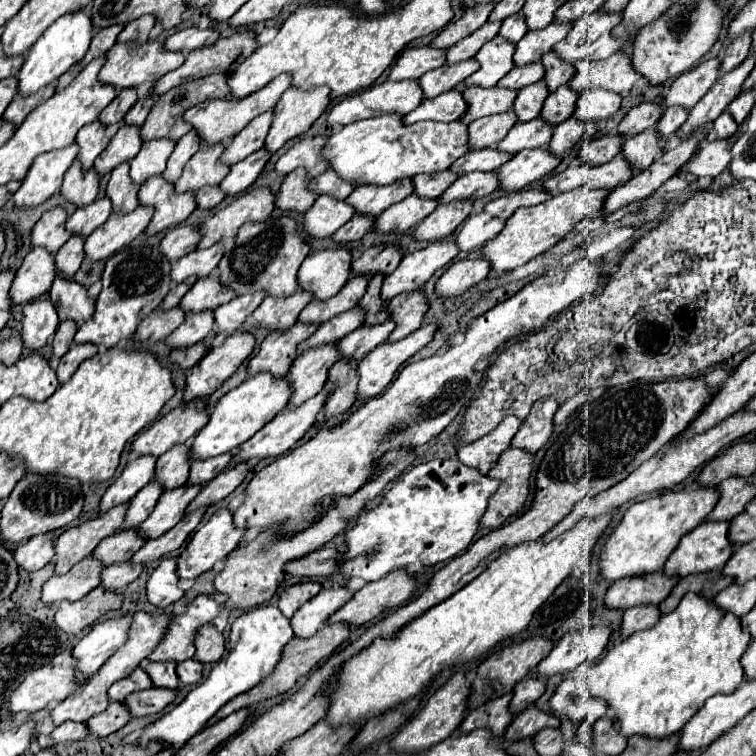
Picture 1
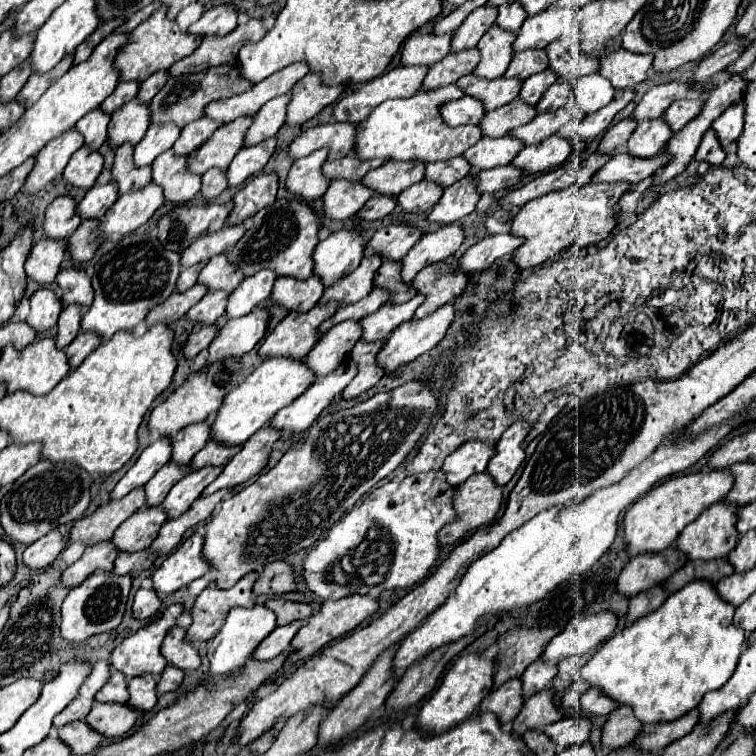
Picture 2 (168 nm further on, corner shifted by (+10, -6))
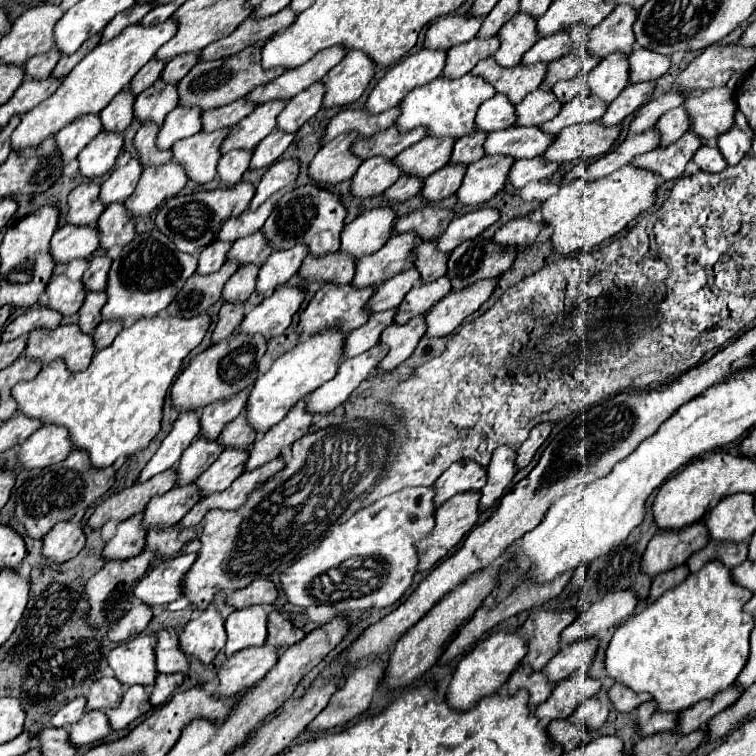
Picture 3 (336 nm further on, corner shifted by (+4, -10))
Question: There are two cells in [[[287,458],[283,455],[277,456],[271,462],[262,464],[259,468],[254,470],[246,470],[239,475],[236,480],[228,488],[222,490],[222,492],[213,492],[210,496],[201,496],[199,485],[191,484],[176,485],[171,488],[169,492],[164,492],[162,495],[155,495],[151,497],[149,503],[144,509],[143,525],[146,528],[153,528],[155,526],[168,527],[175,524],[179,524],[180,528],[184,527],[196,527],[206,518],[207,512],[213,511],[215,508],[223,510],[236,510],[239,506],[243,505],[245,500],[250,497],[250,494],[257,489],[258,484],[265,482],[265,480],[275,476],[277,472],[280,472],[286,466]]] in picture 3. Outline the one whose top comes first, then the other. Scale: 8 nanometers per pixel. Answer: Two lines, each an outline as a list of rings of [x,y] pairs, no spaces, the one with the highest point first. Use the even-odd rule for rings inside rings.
[[[283,455],[277,456],[271,462],[262,464],[254,470],[246,470],[239,475],[236,480],[228,488],[222,492],[213,492],[210,496],[202,497],[195,506],[183,516],[179,521],[180,528],[196,527],[206,518],[207,512],[213,511],[215,508],[223,510],[236,510],[243,505],[245,500],[250,497],[250,494],[257,489],[258,484],[275,476],[286,466],[287,458]]]
[[[176,485],[169,492],[151,497],[144,509],[143,525],[146,528],[155,526],[173,526],[202,499],[199,485]]]

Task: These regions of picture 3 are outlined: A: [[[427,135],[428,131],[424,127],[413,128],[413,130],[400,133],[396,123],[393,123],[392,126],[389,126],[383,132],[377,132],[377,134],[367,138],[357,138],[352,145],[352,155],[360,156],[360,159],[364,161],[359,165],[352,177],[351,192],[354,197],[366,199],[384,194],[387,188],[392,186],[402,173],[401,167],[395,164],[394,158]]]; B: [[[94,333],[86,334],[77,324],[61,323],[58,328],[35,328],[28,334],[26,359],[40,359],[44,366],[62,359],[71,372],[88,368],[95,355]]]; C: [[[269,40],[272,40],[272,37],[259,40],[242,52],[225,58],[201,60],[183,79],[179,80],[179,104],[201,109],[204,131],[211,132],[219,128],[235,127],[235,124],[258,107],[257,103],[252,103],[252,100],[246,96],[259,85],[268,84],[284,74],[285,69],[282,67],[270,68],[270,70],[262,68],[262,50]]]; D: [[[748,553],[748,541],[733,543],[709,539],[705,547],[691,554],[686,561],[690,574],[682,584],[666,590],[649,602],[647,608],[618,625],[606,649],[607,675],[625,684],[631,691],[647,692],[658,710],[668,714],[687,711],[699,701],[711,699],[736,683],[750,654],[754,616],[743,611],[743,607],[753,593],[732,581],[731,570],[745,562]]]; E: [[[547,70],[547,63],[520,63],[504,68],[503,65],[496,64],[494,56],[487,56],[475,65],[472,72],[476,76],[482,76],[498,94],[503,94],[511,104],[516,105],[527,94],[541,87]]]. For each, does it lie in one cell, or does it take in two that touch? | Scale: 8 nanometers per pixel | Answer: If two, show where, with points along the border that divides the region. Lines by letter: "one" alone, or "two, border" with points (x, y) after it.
A: two, border (393, 159), (377, 154), (364, 160)
B: one
C: two, border (245, 96), (243, 95), (224, 105), (202, 111)
D: two, border (730, 570), (718, 559), (712, 559), (696, 571), (690, 573)
E: one

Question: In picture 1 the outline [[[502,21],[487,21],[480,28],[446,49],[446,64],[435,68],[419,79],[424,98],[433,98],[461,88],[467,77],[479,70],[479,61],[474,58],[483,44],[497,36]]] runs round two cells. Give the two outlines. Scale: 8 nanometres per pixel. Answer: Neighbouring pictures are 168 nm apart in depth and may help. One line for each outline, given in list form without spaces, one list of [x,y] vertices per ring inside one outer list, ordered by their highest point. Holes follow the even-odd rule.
[[[487,21],[480,28],[446,49],[446,64],[455,64],[476,56],[483,44],[497,36],[502,21]]]
[[[468,58],[455,64],[443,64],[431,70],[419,79],[424,98],[433,98],[454,89],[461,88],[467,77],[479,70],[480,64],[476,58]]]

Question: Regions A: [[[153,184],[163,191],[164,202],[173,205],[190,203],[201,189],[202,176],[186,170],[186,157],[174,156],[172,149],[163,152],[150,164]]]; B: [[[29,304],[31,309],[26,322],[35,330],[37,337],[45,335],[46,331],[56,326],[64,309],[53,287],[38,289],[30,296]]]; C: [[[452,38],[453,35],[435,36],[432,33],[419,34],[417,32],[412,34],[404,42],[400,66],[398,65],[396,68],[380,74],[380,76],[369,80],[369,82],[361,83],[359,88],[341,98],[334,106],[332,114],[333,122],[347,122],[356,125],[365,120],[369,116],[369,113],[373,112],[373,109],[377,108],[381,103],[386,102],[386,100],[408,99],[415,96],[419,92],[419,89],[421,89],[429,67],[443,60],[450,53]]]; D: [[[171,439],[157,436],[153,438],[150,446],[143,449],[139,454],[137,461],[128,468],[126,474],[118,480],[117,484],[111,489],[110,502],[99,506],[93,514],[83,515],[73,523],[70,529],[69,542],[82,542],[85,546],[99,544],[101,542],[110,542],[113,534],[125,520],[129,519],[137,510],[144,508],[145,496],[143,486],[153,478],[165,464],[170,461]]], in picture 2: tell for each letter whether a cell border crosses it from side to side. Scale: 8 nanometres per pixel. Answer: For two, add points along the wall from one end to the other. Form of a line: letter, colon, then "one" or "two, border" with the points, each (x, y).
A: one
B: one
C: two, border (400, 65), (426, 65), (428, 67)
D: two, border (141, 488), (136, 487), (119, 499), (110, 500)

